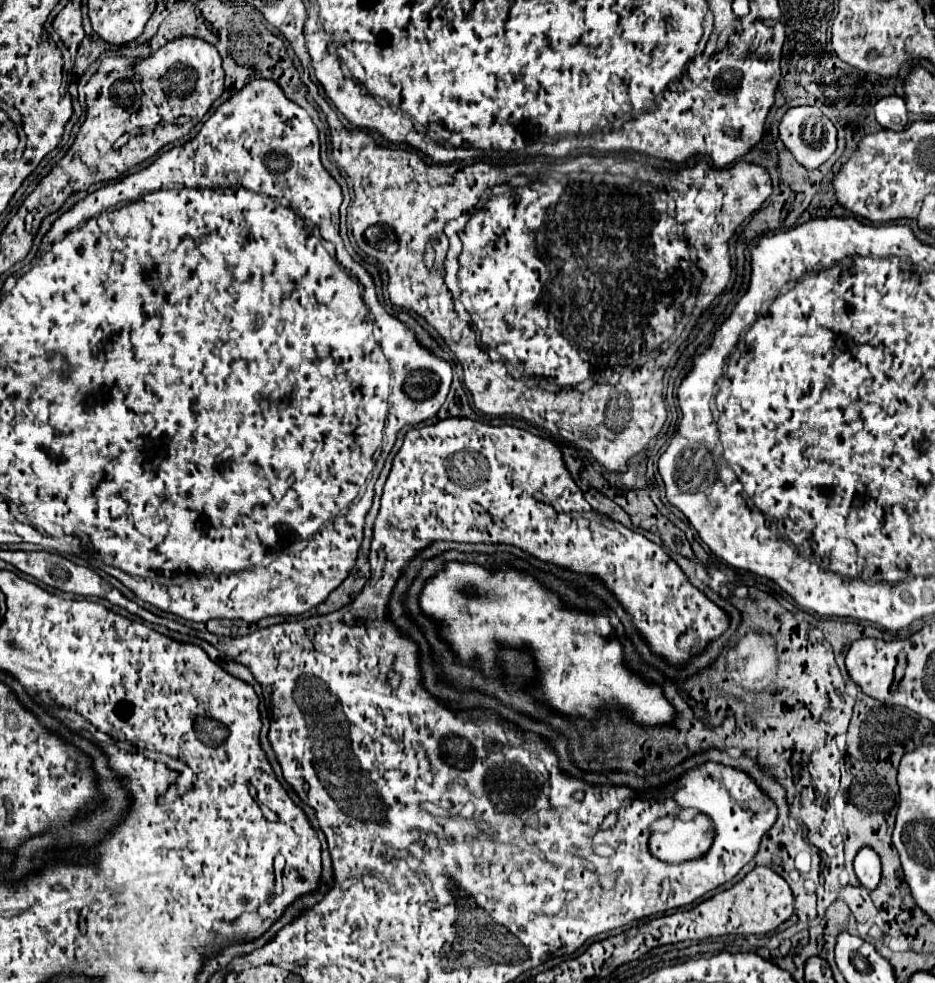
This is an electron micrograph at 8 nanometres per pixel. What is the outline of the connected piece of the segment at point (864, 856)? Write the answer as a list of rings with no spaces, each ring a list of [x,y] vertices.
[[[863,847],[857,857],[855,857],[855,875],[859,879],[859,883],[873,891],[877,885],[879,885],[879,879],[881,879],[881,863],[877,859],[877,853],[869,847]]]

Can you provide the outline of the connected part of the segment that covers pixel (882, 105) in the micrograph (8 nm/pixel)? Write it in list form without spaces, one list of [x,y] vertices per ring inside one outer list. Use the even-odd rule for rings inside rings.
[[[889,95],[889,97],[879,99],[875,105],[875,117],[883,129],[903,131],[909,123],[905,99],[897,97],[897,95]]]

